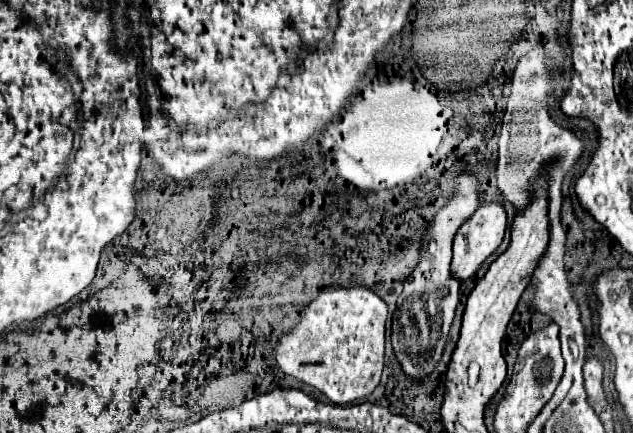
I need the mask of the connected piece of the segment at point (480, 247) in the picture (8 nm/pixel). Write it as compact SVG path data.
M491 201L487 205L481 205L457 231L453 241L453 261L451 261L451 273L465 281L467 277L475 275L479 265L501 245L503 235L507 227L507 213L499 201Z

